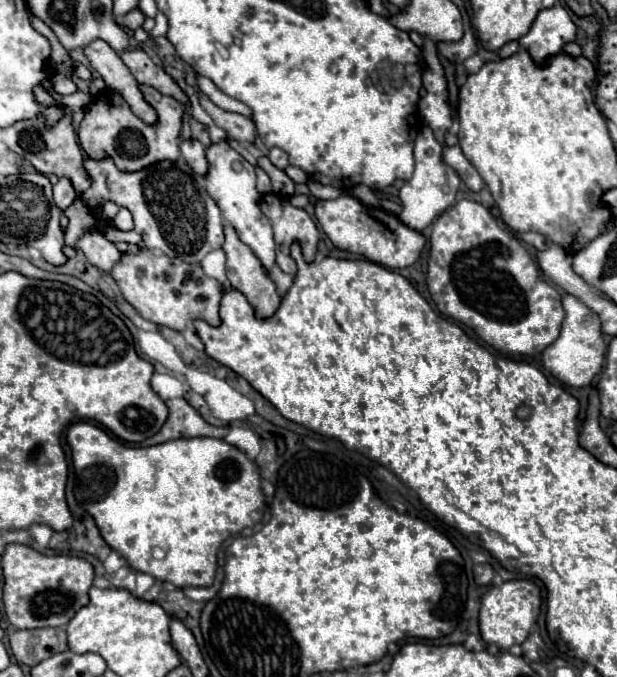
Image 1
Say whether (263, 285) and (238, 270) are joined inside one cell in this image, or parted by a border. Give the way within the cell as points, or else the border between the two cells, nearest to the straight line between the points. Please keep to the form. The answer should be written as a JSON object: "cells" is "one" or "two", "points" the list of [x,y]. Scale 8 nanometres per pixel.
{"cells":"one","points":[[250,279]]}

